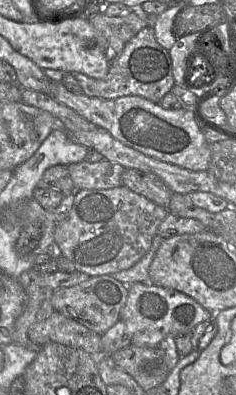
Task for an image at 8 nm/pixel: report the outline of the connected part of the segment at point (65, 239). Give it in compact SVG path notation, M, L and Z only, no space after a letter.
M123 185L109 189L80 189L75 191L68 216L56 223L54 240L61 254L75 265L77 271L90 277L112 275L131 268L150 250L157 229L167 214L167 208Z

